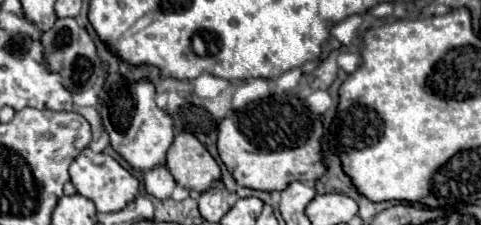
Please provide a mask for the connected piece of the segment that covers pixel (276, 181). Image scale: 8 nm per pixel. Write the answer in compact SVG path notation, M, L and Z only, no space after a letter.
M270 96L264 100L250 102L238 112L230 112L220 124L218 124L218 154L222 162L226 164L228 172L232 178L246 188L254 190L282 190L286 184L300 180L300 182L314 182L318 180L324 172L326 166L322 164L322 154L320 154L320 138L322 138L322 122L318 114L310 114L308 108L302 104L298 96Z

